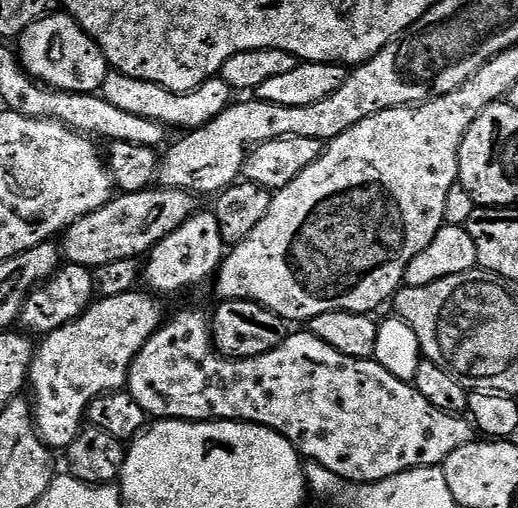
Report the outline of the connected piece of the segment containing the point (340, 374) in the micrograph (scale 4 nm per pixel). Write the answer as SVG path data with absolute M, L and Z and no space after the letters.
M181 313L172 317L151 335L129 368L127 391L150 418L248 421L250 425L262 425L283 435L302 458L319 463L346 483L372 483L408 469L444 466L451 451L474 440L474 426L464 416L431 407L419 395L416 385L392 368L376 359L364 361L343 355L311 332L290 332L279 347L239 361L217 352L213 334L207 328L206 314L204 317L201 313Z

